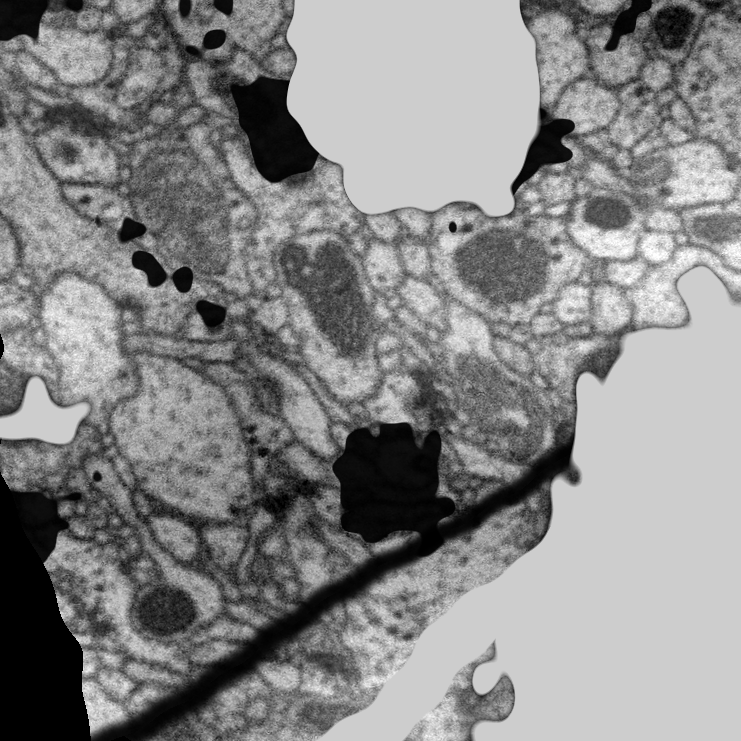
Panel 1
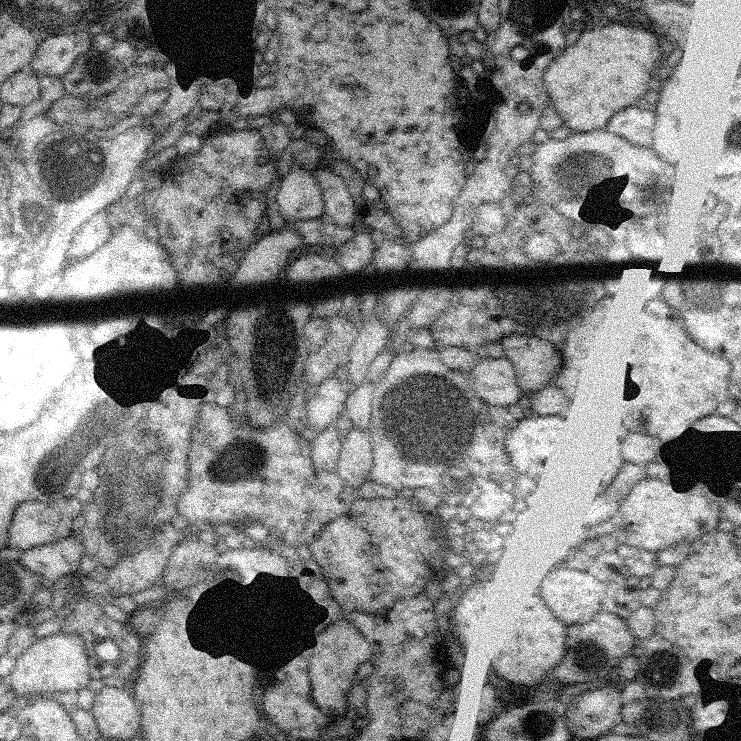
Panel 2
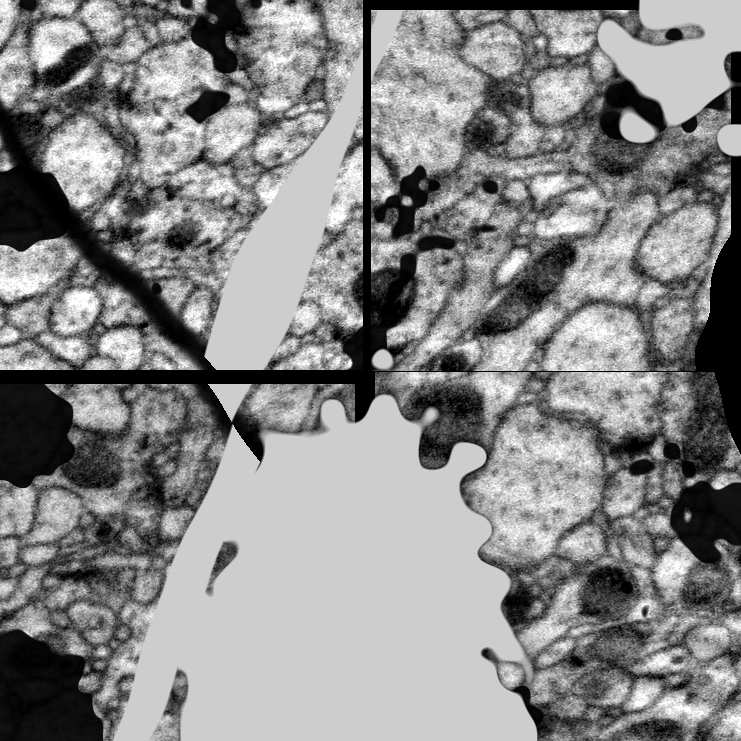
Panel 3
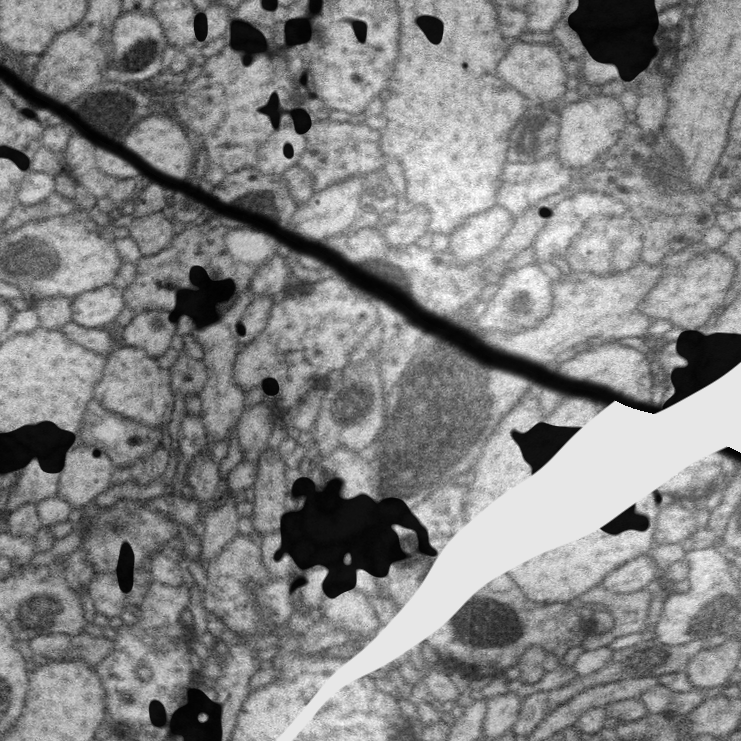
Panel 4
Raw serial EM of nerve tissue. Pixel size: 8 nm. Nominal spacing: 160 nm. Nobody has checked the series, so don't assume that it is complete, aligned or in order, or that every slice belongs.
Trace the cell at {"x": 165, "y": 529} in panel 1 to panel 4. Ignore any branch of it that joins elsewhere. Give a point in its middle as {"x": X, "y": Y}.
{"x": 633, "y": 576}

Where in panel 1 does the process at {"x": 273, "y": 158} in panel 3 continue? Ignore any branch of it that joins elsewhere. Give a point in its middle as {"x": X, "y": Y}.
{"x": 282, "y": 62}

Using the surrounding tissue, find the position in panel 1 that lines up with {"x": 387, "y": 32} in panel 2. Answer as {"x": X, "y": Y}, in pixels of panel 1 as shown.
{"x": 498, "y": 701}

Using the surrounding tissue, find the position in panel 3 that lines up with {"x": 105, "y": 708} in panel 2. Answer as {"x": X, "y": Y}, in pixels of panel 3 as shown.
{"x": 512, "y": 40}

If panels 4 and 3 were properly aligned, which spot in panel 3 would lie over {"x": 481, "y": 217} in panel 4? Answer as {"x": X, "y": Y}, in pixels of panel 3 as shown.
{"x": 462, "y": 211}

